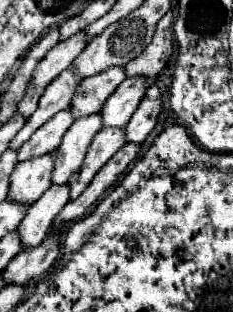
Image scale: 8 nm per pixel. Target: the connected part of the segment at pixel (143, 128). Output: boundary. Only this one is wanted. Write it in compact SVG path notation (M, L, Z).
M153 85L145 91L137 111L133 113L133 117L125 125L127 143L143 143L145 137L149 135L149 131L157 123L159 111L161 111L161 91L157 85Z

